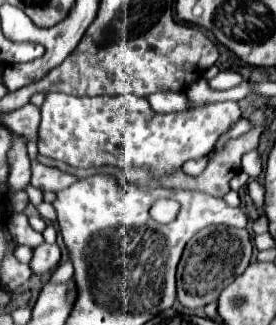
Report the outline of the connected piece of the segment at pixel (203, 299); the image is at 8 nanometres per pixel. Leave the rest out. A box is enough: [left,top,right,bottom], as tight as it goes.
[177,226,253,308]

